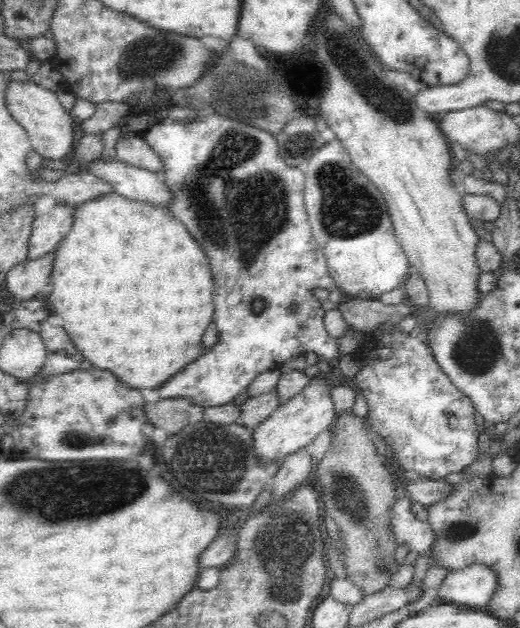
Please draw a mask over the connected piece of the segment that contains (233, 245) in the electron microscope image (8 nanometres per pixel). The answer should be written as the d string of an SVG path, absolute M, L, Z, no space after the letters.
M204 104L197 112L198 118L194 122L179 122L176 119L158 117L155 124L146 128L140 136L148 143L150 149L156 151L156 155L160 157L160 161L164 165L159 176L164 181L166 190L170 190L168 209L188 229L188 232L198 242L198 246L202 246L204 254L208 256L208 260L212 264L212 270L214 270L214 306L216 306L214 324L216 324L216 330L218 330L218 342L212 348L208 348L208 352L202 354L202 358L198 358L198 362L190 362L190 366L186 366L186 370L178 372L169 381L162 382L162 385L154 388L153 391L158 393L161 399L187 398L192 404L208 408L208 406L222 406L232 402L238 394L246 391L248 385L252 384L252 381L258 374L273 369L279 370L284 362L294 358L294 356L302 356L308 352L314 352L321 360L326 360L326 362L332 362L336 365L338 356L342 354L338 351L336 339L333 339L326 333L326 327L322 323L324 309L320 307L320 301L310 293L310 290L323 288L333 293L336 290L340 290L340 288L330 276L327 269L326 256L322 248L314 240L309 220L306 218L306 210L304 210L305 198L303 195L305 174L298 167L286 165L286 162L282 161L281 155L278 154L276 139L270 132L233 120L232 118L215 115L214 108L210 108L210 104Z

